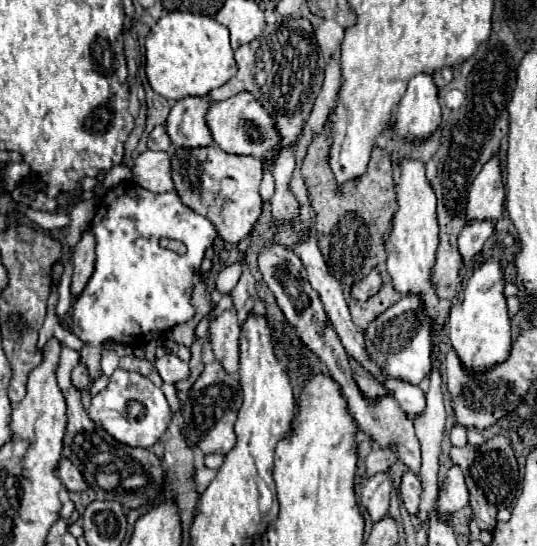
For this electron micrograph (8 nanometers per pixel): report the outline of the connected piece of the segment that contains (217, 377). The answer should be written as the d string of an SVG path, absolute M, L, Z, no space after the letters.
M217 360L211 364L205 364L201 376L193 384L193 394L189 394L187 406L183 410L183 420L185 420L183 432L185 432L187 444L199 446L203 454L211 454L211 452L227 454L237 442L233 426L235 426L241 404L243 404L243 390L241 390L237 374L225 372L221 362Z

